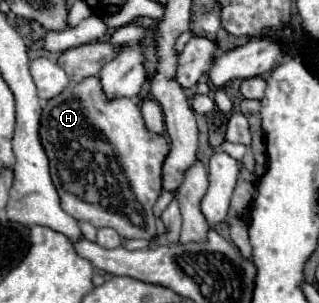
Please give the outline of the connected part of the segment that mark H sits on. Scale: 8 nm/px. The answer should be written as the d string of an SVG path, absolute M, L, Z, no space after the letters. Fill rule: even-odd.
M98 77L70 85L60 95L52 97L40 117L40 141L50 161L52 183L60 195L62 209L78 221L88 221L94 227L112 227L124 239L150 239L156 235L152 207L162 193L162 163L170 151L166 137L152 137L140 121L140 109L126 97L108 97Z

